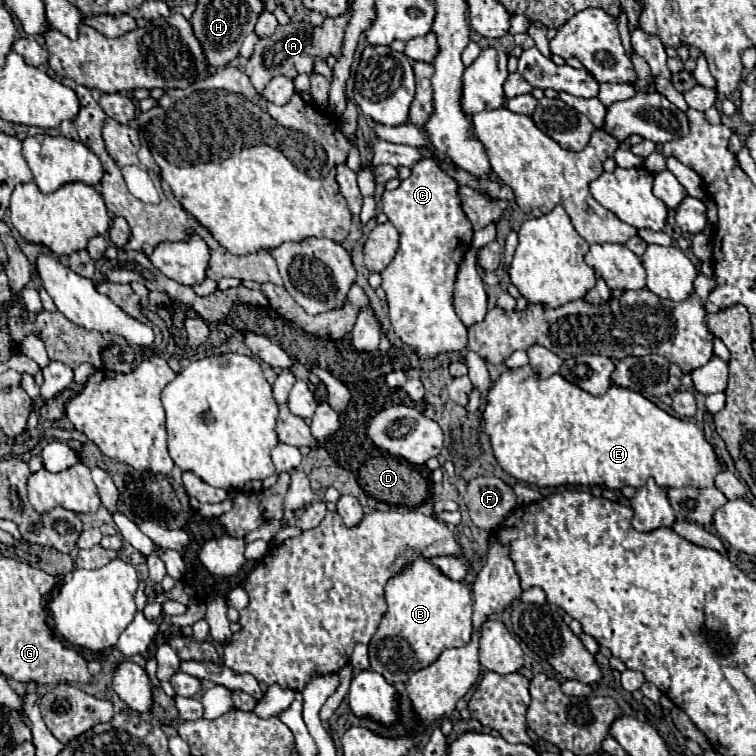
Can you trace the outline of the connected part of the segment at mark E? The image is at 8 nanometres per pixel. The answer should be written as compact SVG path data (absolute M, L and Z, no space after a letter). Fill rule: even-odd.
M530 364L508 368L492 384L482 410L482 430L490 440L498 464L510 476L540 488L592 484L604 484L610 490L620 490L624 486L640 488L646 484L648 476L662 488L706 488L714 484L714 476L722 468L712 446L694 422L674 418L642 394L622 386L612 384L606 394L592 396L564 380L560 374L552 374L546 380L538 378Z

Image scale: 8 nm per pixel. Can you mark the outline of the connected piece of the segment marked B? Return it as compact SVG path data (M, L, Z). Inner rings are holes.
M414 558L412 564L388 580L384 592L388 610L368 648L370 670L382 674L390 684L408 682L410 674L430 666L442 650L470 642L474 612L470 588L444 576L428 558Z

